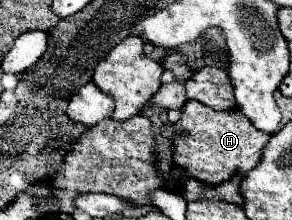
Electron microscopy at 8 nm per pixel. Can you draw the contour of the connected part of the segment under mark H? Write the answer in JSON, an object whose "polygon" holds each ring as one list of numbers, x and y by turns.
{"polygon":[[187,101,181,109,181,119,171,127,175,131,173,163,179,163,189,177,207,185,221,185,233,179,239,171,247,175,261,163,263,147,271,137,265,131,257,131,237,107,229,111,215,111,199,101]]}

